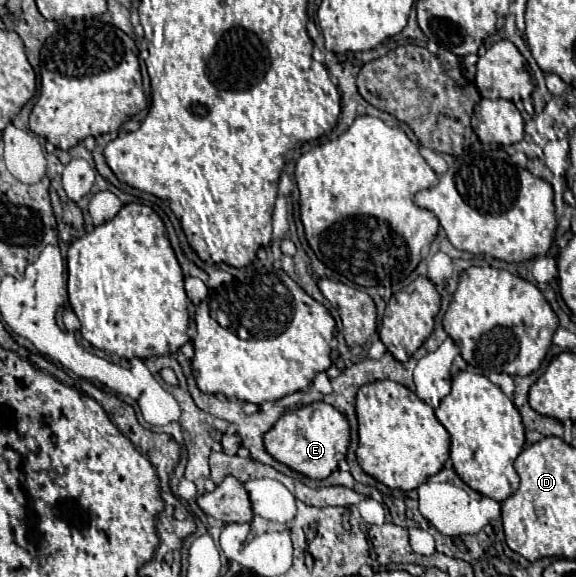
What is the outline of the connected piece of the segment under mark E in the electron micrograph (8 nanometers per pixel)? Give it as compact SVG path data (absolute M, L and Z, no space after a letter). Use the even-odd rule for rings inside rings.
M324 401L284 413L264 435L264 445L276 461L286 463L294 471L300 471L312 479L326 479L338 467L338 461L346 457L348 443L350 425L346 417Z

